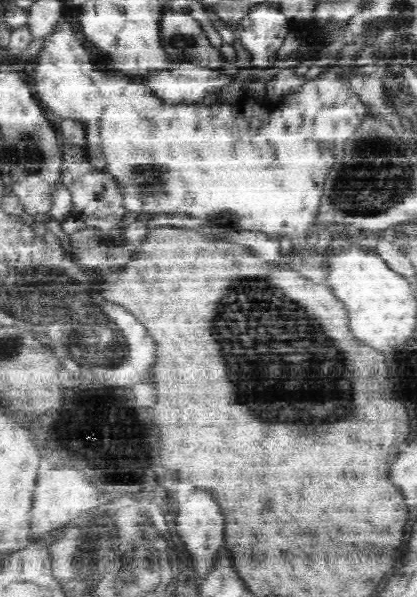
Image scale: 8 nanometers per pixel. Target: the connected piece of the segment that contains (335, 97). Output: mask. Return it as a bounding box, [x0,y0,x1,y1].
[33,18,369,243]

